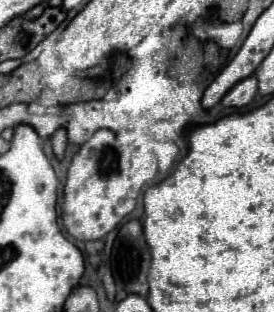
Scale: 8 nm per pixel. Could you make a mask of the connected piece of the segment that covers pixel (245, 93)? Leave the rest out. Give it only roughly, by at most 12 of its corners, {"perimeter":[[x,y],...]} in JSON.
{"perimeter":[[254,76],[244,78],[222,98],[224,108],[244,108],[258,90]]}

